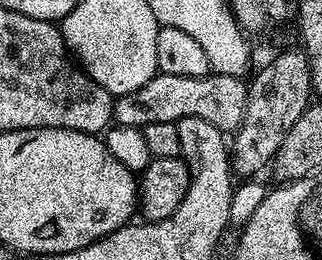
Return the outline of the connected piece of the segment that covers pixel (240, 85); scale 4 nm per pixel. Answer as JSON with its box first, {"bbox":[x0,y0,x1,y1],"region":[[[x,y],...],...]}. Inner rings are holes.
{"bbox":[112,72,248,135],"region":[[[157,72],[138,91],[130,91],[124,97],[115,98],[112,116],[116,125],[143,127],[150,123],[181,121],[187,117],[206,119],[210,127],[218,127],[225,135],[232,135],[242,123],[246,111],[248,86],[241,78],[209,72],[207,77],[190,75],[166,75]]]}

